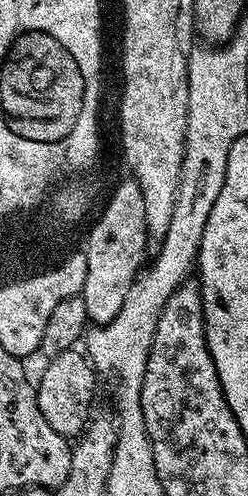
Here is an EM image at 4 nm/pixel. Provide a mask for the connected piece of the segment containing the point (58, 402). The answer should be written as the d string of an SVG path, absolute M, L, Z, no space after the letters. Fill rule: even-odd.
M75 348L68 352L60 352L60 356L49 359L42 370L42 379L37 379L36 389L40 412L44 412L44 420L48 420L52 432L74 440L86 429L91 417L90 405L94 402L94 378L96 371L81 349Z

